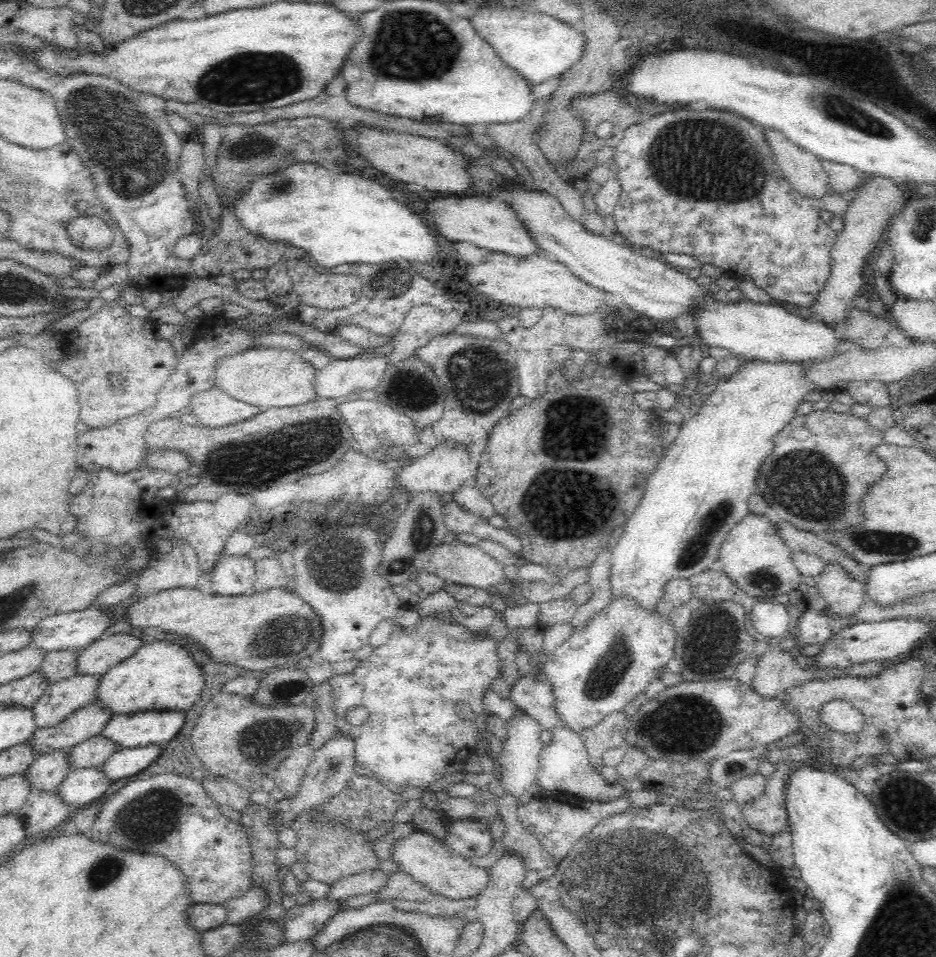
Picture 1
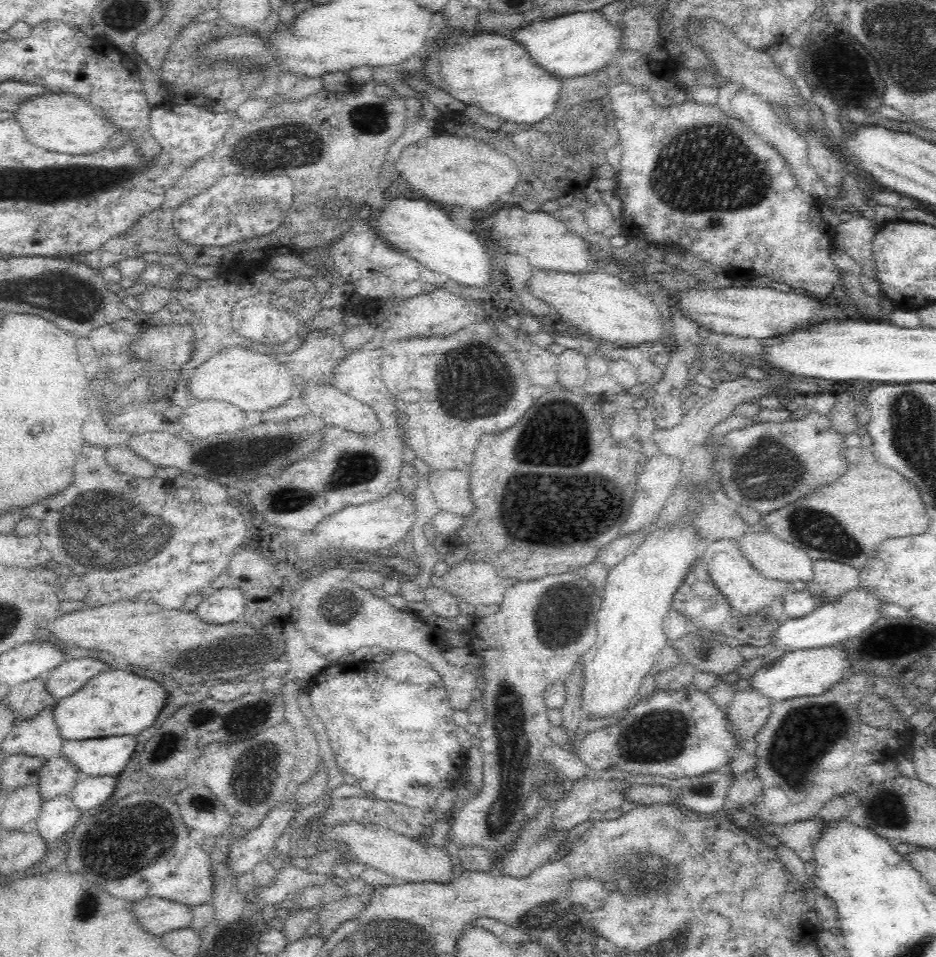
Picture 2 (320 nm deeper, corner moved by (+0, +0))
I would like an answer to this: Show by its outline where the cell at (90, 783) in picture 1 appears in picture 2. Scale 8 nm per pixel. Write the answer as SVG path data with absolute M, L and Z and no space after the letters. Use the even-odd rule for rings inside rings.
M69 795L55 796L42 801L42 808L35 820L35 831L38 831L38 835L50 846L52 842L56 842L58 836L66 834L78 818L80 811Z

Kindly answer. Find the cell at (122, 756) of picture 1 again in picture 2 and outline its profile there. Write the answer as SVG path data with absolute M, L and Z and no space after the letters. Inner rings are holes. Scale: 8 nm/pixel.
M117 776L82 777L69 793L70 799L78 807L78 811L90 810L106 802L106 798L114 792Z

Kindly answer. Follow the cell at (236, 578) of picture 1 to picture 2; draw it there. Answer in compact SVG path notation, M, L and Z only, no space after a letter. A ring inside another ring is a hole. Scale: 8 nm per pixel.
M236 588L213 590L195 610L198 619L210 625L221 625L242 620L244 594Z

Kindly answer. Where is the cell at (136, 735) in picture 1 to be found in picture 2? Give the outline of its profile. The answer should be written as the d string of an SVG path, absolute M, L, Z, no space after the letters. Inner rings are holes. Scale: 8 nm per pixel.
M136 735L109 736L90 740L65 740L60 756L66 757L80 775L117 776L130 754L135 754Z

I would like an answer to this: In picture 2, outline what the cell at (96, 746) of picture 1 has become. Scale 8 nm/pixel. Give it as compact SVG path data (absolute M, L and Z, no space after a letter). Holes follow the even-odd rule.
M66 757L51 758L40 769L36 791L42 801L55 796L69 795L72 787L82 778L78 769Z

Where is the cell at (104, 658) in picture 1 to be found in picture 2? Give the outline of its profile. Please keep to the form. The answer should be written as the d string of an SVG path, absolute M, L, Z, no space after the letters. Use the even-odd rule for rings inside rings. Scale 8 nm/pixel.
M94 657L64 660L44 676L44 689L54 699L61 699L74 694L94 676L109 669L108 663Z

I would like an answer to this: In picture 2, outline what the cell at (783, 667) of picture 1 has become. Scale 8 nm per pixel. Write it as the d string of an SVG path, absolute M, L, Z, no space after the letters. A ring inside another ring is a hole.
M747 687L744 691L735 691L733 701L725 709L730 731L736 737L738 746L754 739L755 734L764 726L770 716L771 700L758 691Z

